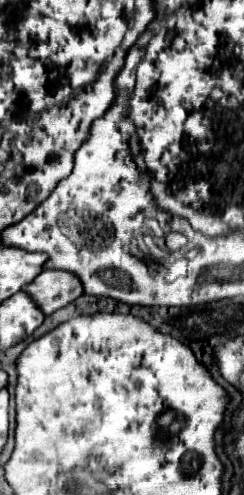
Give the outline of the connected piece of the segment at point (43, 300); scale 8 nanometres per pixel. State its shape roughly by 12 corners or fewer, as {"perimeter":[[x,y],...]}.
{"perimeter":[[42,270],[24,292],[44,314],[84,294],[72,272]]}

